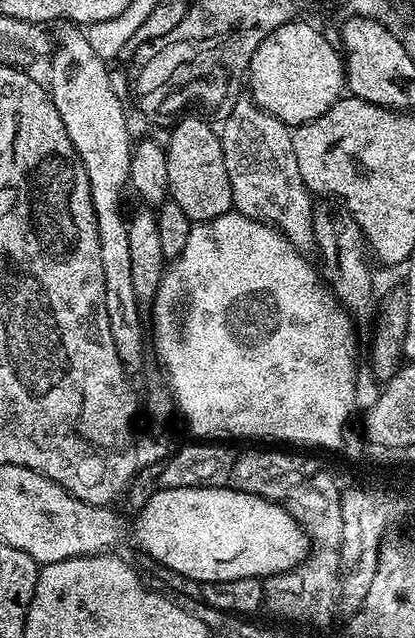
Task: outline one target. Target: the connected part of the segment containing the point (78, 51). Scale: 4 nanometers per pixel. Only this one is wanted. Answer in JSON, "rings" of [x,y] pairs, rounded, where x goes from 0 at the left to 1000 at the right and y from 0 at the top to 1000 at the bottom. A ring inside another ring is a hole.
{"rings":[[[161,34],[142,36],[133,45],[116,144],[212,273],[251,422],[253,486],[260,489],[263,514],[294,574],[306,588],[325,589],[347,574],[347,524],[333,489],[337,475],[318,444],[308,348],[301,334],[294,335],[294,301],[311,287],[323,227],[301,196],[304,166],[267,139],[258,96],[227,82],[205,49],[186,36]]]}

